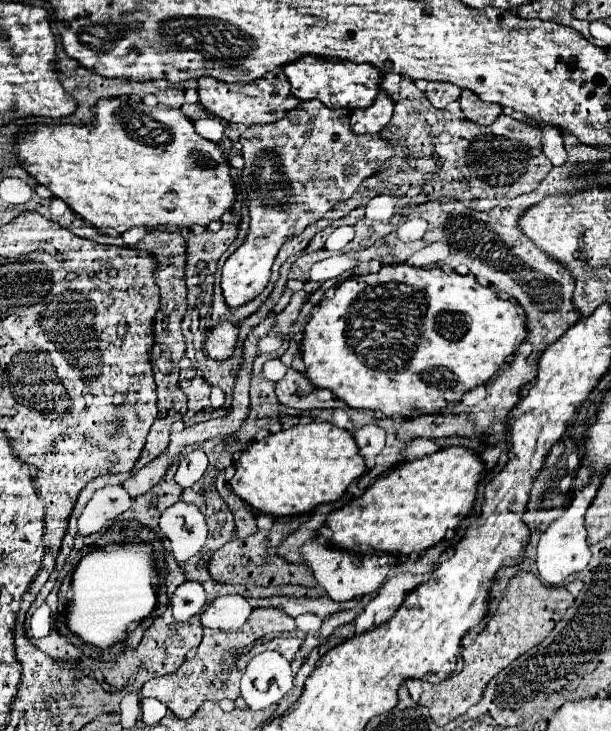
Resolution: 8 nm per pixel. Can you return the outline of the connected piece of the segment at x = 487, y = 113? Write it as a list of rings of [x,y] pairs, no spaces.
[[[462,90],[460,94],[460,108],[464,112],[464,118],[478,124],[492,124],[502,114],[500,104],[482,102],[474,92],[468,92],[468,90]]]

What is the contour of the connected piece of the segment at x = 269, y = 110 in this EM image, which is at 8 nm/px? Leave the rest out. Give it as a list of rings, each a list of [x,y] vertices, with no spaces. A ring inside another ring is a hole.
[[[276,74],[274,78],[258,78],[248,84],[240,84],[240,82],[230,84],[230,82],[220,82],[212,76],[204,76],[198,80],[198,94],[200,94],[202,106],[208,112],[212,112],[218,118],[224,118],[226,122],[236,122],[236,124],[246,124],[246,126],[276,122],[284,116],[284,112],[300,104],[300,100],[292,96],[284,74],[282,76]]]

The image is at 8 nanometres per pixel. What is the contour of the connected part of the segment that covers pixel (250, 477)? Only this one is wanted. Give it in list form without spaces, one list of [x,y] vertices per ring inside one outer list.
[[[310,422],[248,444],[236,460],[236,474],[230,480],[230,488],[262,514],[294,516],[310,512],[320,504],[336,502],[348,484],[364,472],[364,458],[358,454],[348,430],[332,422]]]

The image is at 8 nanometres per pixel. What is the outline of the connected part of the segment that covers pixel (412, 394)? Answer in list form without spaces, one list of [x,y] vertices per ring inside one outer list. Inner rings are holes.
[[[398,264],[398,266],[382,266],[380,272],[376,274],[366,274],[366,276],[352,276],[346,282],[342,282],[332,298],[326,298],[318,304],[314,310],[312,318],[306,324],[306,332],[300,344],[304,364],[306,364],[306,378],[316,386],[316,388],[328,388],[338,400],[344,400],[350,408],[364,408],[364,410],[378,410],[384,416],[408,416],[412,410],[418,412],[440,412],[446,404],[456,402],[462,398],[464,392],[468,392],[474,386],[486,384],[506,362],[510,354],[516,352],[520,342],[526,338],[526,316],[524,310],[518,308],[516,304],[508,300],[500,300],[494,292],[492,286],[482,286],[472,274],[460,276],[456,272],[446,274],[442,268],[414,268],[408,264]]]

